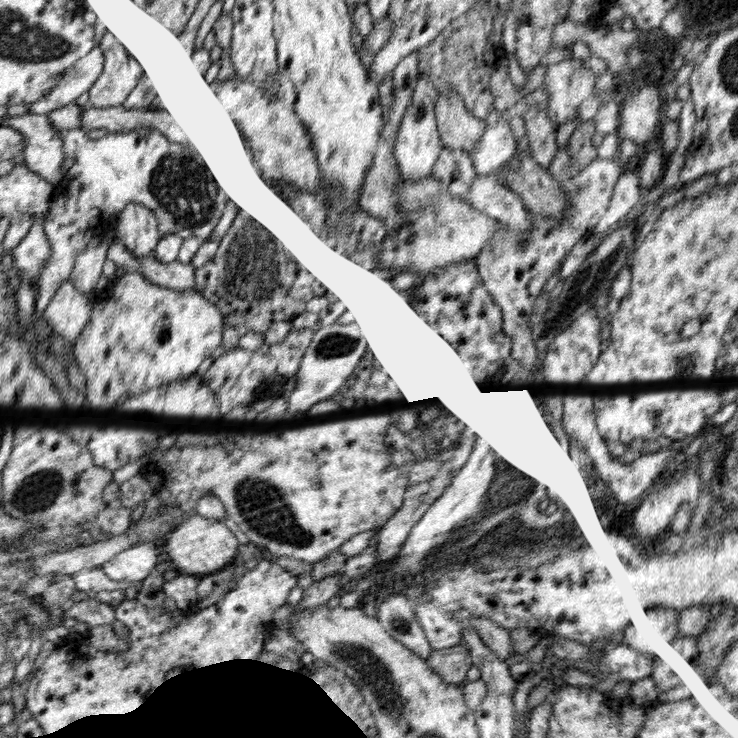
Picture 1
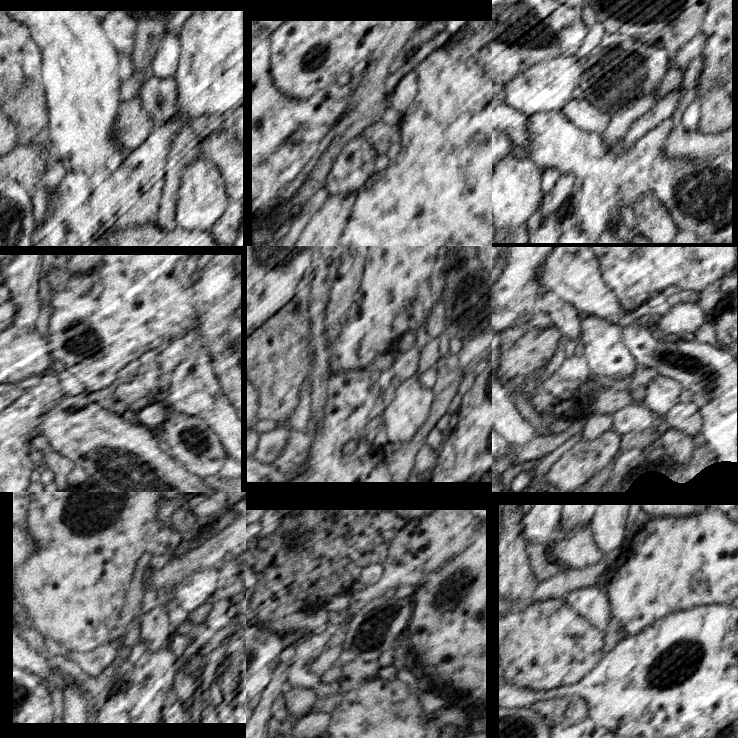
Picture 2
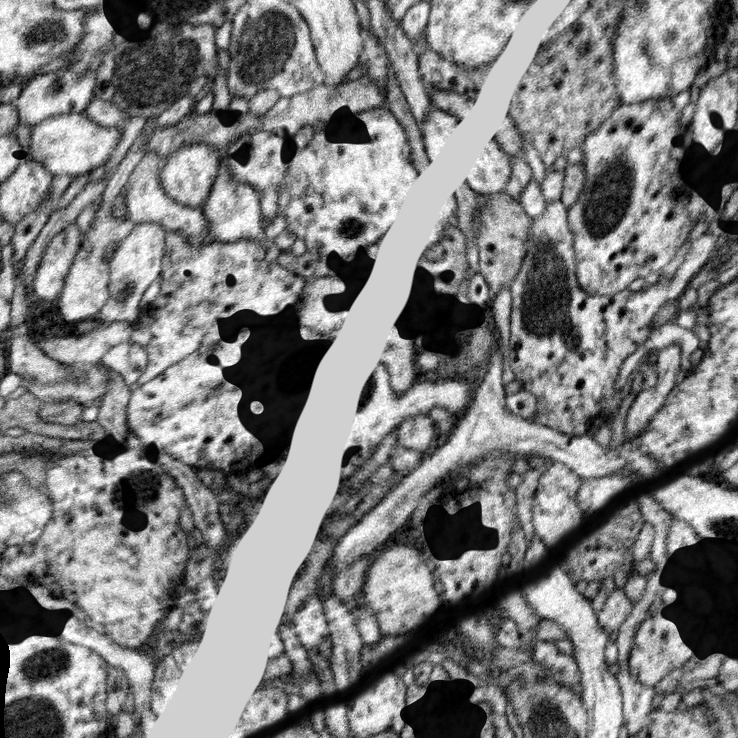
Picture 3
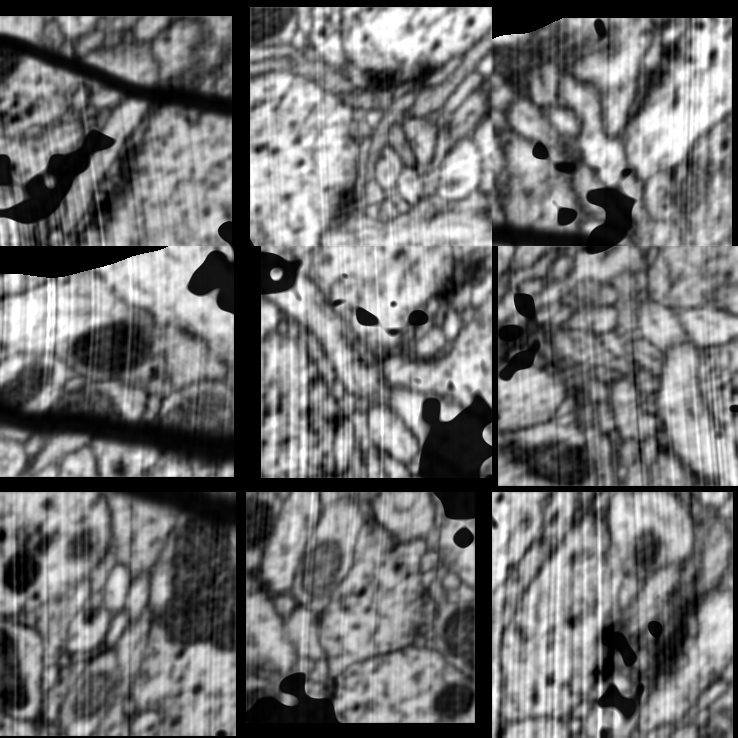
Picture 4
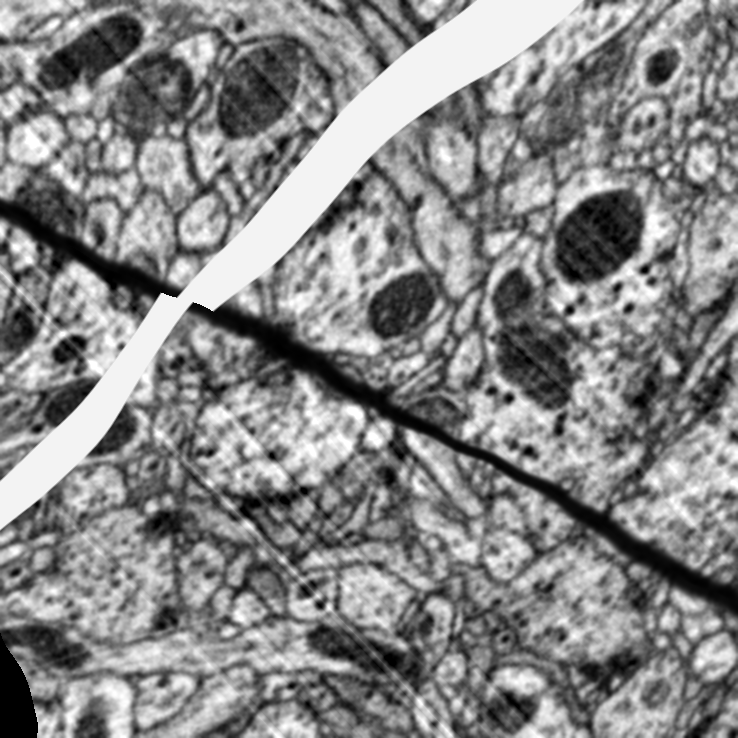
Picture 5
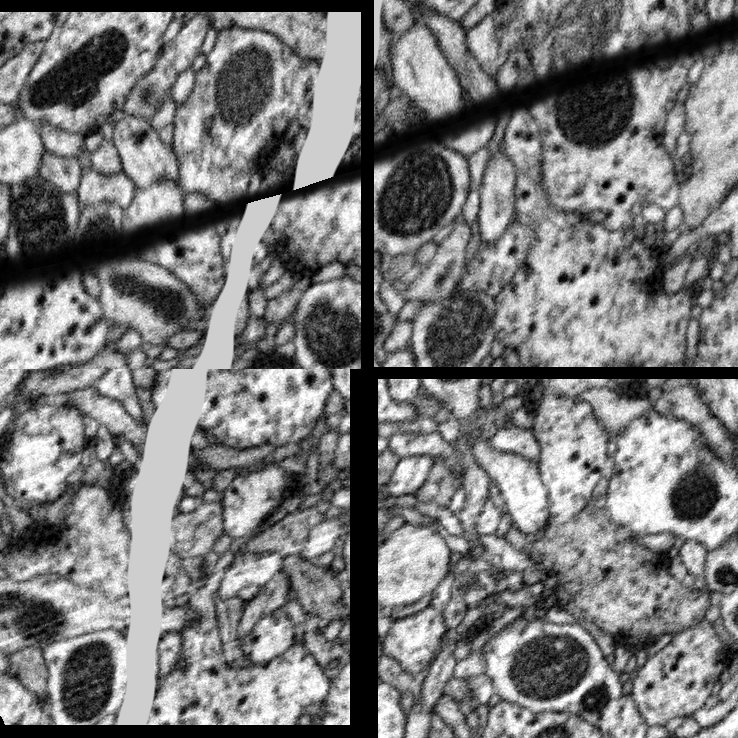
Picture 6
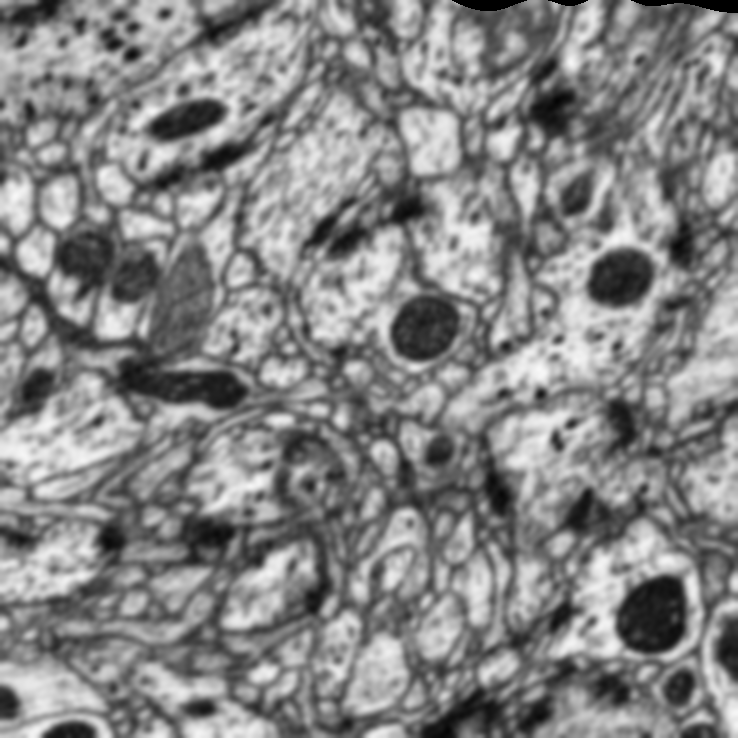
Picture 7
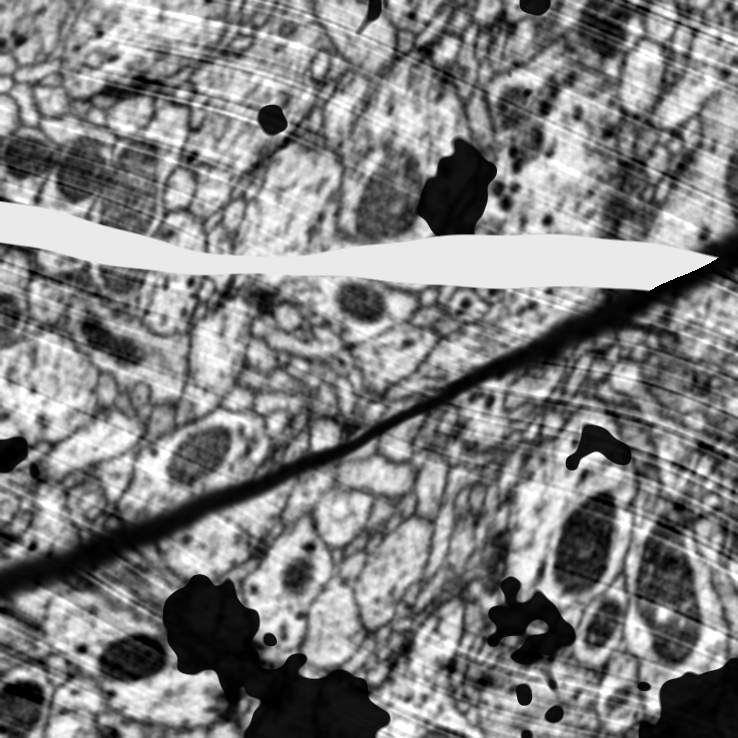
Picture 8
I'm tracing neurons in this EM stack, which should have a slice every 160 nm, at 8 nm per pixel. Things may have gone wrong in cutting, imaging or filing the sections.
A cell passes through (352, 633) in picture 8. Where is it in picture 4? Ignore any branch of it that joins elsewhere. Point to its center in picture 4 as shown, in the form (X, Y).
(527, 397)

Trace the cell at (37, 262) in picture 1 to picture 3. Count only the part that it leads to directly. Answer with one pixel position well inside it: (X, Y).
(50, 278)

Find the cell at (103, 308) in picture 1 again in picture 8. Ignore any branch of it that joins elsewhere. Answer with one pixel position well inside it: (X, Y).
(170, 293)

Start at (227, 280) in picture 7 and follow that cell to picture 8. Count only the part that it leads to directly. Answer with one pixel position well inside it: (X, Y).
(180, 192)

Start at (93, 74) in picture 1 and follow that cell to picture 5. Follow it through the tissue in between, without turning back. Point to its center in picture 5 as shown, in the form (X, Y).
(11, 104)

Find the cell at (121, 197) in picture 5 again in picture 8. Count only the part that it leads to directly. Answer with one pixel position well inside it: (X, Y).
(63, 130)

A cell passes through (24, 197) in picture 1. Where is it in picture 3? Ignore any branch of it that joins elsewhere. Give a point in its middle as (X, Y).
(28, 187)

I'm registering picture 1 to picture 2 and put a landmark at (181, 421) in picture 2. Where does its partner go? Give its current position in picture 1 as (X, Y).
(388, 599)

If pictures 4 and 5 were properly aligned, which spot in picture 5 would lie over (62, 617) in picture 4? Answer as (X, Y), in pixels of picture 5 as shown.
(384, 361)

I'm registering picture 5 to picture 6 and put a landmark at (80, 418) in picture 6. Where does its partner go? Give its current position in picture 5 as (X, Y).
(129, 478)

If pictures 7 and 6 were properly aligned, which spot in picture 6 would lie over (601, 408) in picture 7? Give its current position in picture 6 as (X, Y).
(616, 246)

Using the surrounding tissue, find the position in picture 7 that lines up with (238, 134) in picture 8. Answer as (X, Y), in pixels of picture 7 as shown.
(294, 212)

